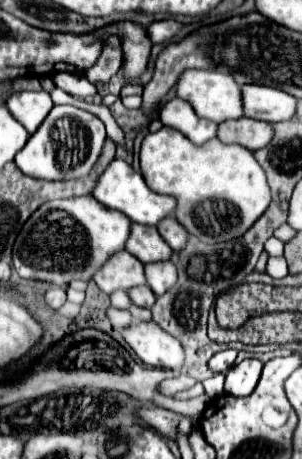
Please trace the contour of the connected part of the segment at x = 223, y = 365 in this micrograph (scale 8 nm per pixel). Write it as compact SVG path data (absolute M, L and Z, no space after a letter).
M232 348L214 354L214 356L210 358L210 370L212 370L212 372L222 372L222 374L226 374L226 372L234 366L236 356L238 356L238 350L232 350Z

